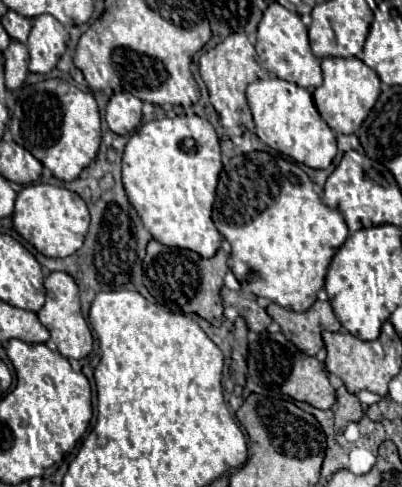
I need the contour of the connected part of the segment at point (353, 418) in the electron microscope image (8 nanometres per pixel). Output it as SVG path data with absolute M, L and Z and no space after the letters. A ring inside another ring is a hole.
M340 386L336 390L336 430L342 432L346 424L358 422L362 418L362 406L360 400L346 390L346 386Z

